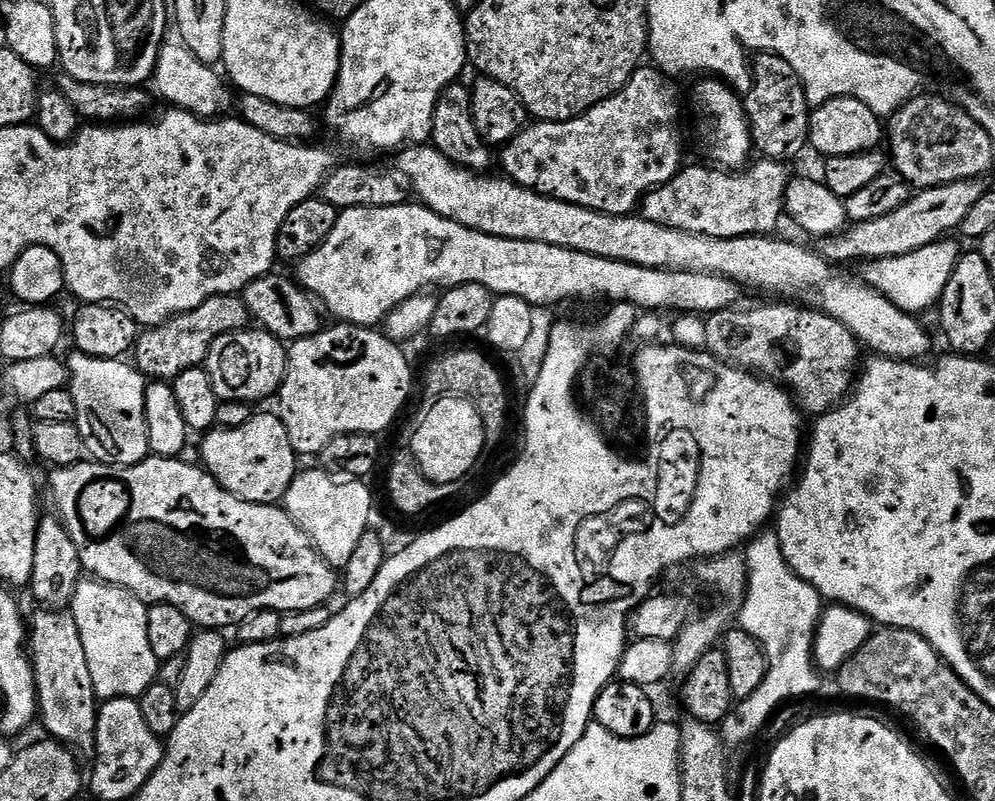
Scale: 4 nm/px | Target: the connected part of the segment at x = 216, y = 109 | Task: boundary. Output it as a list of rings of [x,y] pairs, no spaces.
[[[165,42],[160,46],[154,73],[155,95],[164,96],[165,105],[181,108],[201,118],[220,118],[231,113],[228,111],[234,108],[233,89],[226,83],[225,77],[213,65],[203,64],[183,42],[175,43]]]

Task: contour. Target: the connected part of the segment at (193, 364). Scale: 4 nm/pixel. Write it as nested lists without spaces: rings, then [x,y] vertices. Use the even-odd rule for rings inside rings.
[[[243,295],[210,296],[202,306],[180,316],[171,316],[166,323],[156,328],[143,329],[136,337],[134,367],[146,378],[156,382],[171,382],[178,374],[191,368],[201,367],[210,354],[210,346],[222,334],[242,332],[249,327],[250,317]]]

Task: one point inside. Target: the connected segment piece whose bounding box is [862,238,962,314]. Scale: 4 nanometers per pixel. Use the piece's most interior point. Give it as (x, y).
(915, 282)

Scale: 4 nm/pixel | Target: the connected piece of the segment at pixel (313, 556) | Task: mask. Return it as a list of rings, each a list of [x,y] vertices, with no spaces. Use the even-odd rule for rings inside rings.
[[[149,455],[148,459],[141,464],[135,464],[129,468],[114,468],[111,464],[99,462],[81,462],[69,468],[55,469],[51,473],[53,475],[52,500],[56,503],[57,510],[55,511],[64,529],[70,534],[74,546],[78,546],[81,569],[89,577],[102,580],[105,584],[125,588],[127,592],[133,592],[138,599],[143,600],[149,606],[153,604],[178,606],[178,610],[182,610],[182,614],[186,614],[186,618],[190,618],[192,625],[200,630],[235,629],[256,612],[287,614],[314,610],[314,606],[328,604],[336,590],[338,592],[337,569],[324,561],[324,557],[317,552],[310,537],[289,518],[287,511],[274,504],[255,504],[240,500],[234,494],[227,492],[203,467],[193,464],[187,464],[184,458]]]

